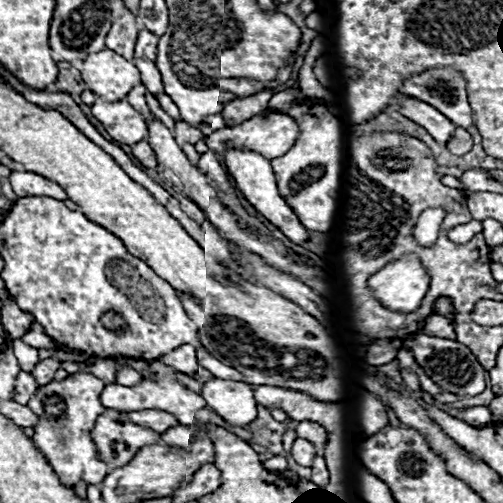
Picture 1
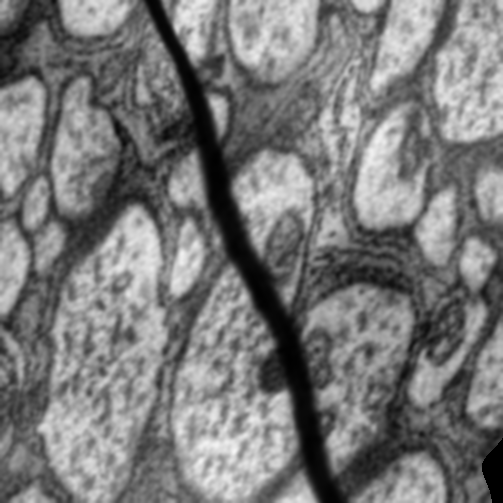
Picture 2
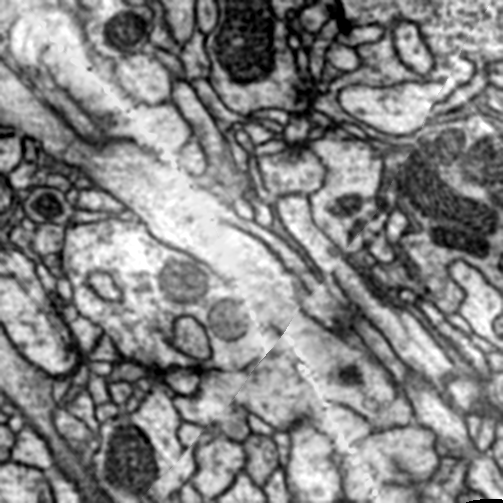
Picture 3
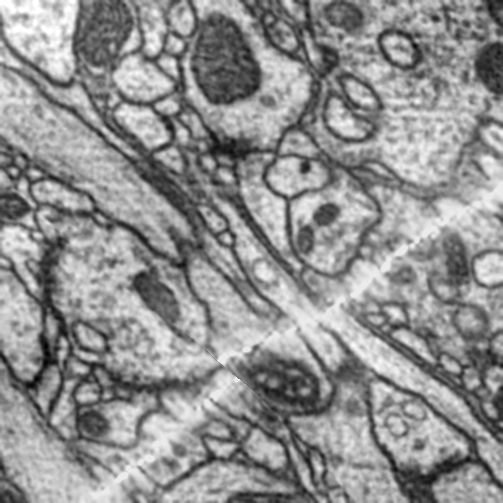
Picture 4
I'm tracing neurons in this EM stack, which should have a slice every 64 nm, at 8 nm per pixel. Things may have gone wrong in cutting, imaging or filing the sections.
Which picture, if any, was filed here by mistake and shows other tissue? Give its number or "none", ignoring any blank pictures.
2

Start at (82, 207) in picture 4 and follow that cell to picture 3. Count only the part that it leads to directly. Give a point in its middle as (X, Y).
(94, 200)

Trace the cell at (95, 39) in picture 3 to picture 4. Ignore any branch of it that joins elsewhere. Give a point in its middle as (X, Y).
(109, 29)

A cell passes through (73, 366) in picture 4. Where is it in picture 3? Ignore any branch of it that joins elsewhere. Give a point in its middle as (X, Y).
(98, 388)

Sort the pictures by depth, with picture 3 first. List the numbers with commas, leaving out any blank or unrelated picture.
3, 1, 4

